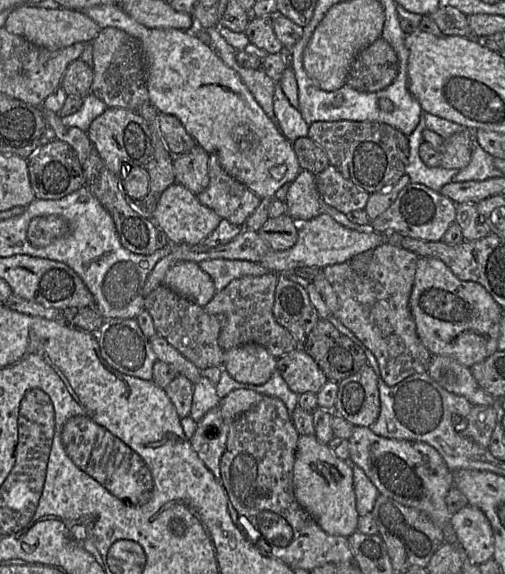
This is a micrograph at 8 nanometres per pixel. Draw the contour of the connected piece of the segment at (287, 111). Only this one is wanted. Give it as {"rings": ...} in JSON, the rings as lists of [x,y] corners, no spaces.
{"rings":[[[276,82],[273,96],[274,114],[277,127],[290,142],[300,137],[307,137],[309,124],[305,122],[299,109],[293,107]]]}

